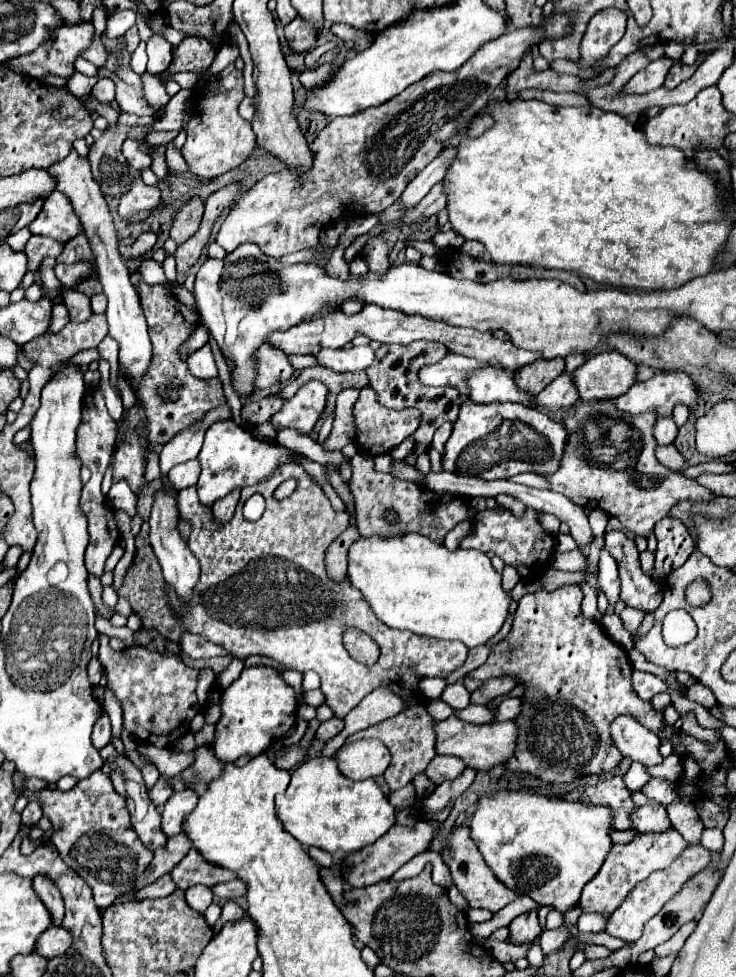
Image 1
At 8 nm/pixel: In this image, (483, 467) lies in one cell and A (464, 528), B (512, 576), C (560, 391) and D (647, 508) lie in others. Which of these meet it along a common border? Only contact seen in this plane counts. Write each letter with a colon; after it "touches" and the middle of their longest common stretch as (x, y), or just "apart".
A: apart
B: apart
C: touches (542, 410)
D: touches (563, 450)

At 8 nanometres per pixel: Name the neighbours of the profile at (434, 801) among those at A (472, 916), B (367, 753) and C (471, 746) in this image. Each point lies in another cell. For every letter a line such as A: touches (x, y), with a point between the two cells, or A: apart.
A: apart
B: apart
C: touches (472, 767)

